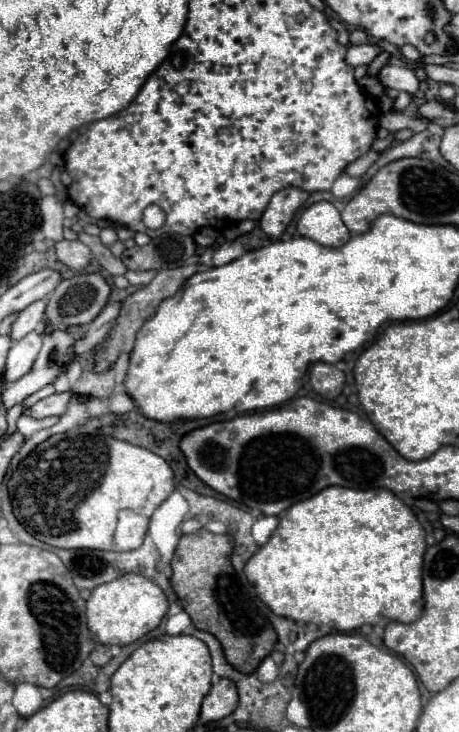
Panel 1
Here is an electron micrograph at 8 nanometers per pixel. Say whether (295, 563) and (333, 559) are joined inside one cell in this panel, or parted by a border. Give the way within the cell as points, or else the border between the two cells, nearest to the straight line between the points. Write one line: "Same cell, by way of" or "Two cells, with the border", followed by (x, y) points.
Same cell, by way of (304, 563)

